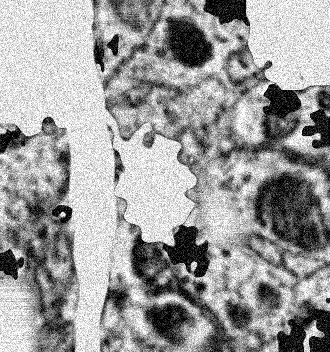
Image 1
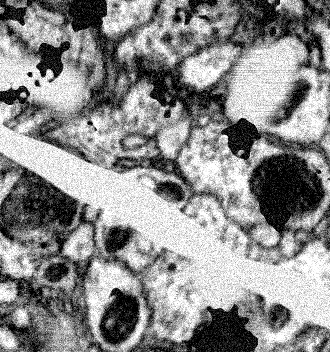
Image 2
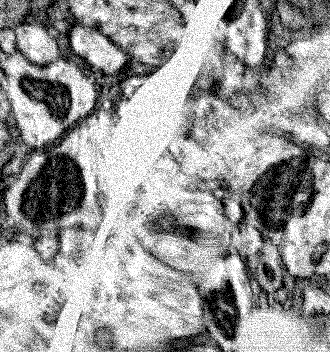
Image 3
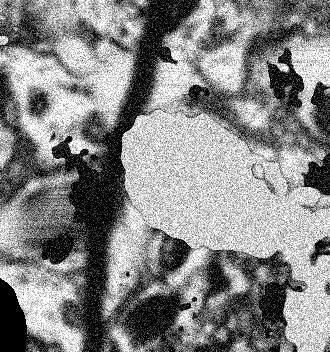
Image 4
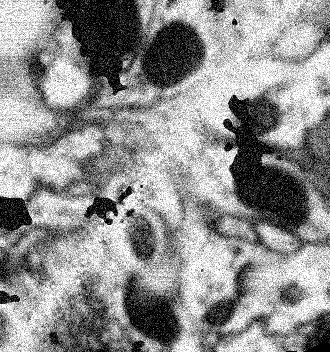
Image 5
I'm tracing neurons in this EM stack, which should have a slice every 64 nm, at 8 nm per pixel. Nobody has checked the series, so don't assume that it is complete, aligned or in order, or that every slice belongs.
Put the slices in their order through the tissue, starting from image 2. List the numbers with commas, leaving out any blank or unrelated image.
2, 3, 1, 4, 5

